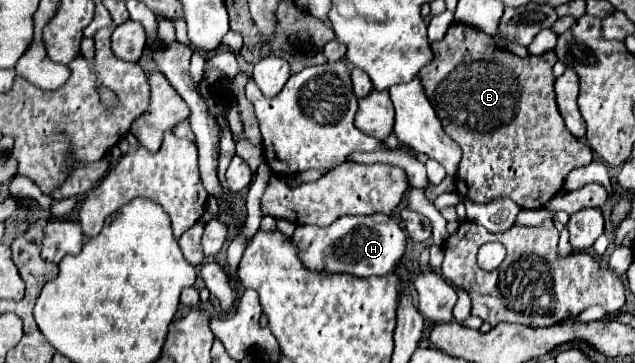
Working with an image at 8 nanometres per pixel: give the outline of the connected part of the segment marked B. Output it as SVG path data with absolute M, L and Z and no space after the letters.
M453 23L441 41L431 43L431 49L435 59L419 71L419 79L443 129L463 151L455 175L455 189L459 197L475 203L511 199L521 209L541 209L561 191L569 171L593 161L591 149L567 131L559 115L553 89L553 63L557 61L553 51L521 59L511 51L495 47L485 33L479 33L477 27L463 23Z

